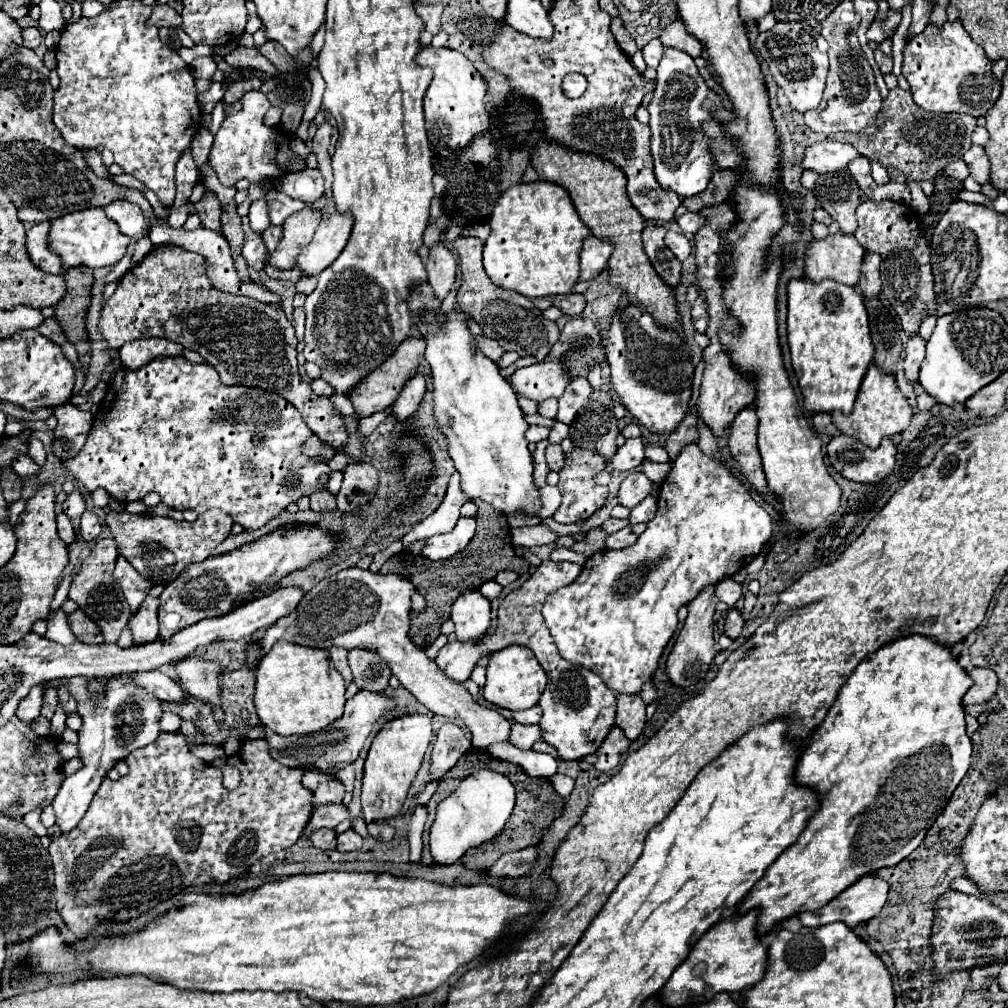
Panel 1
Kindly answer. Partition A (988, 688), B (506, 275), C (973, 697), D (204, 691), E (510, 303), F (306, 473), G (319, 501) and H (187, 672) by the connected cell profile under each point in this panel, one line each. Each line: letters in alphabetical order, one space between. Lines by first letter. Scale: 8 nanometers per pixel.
A C
B
D H
E
F
G

